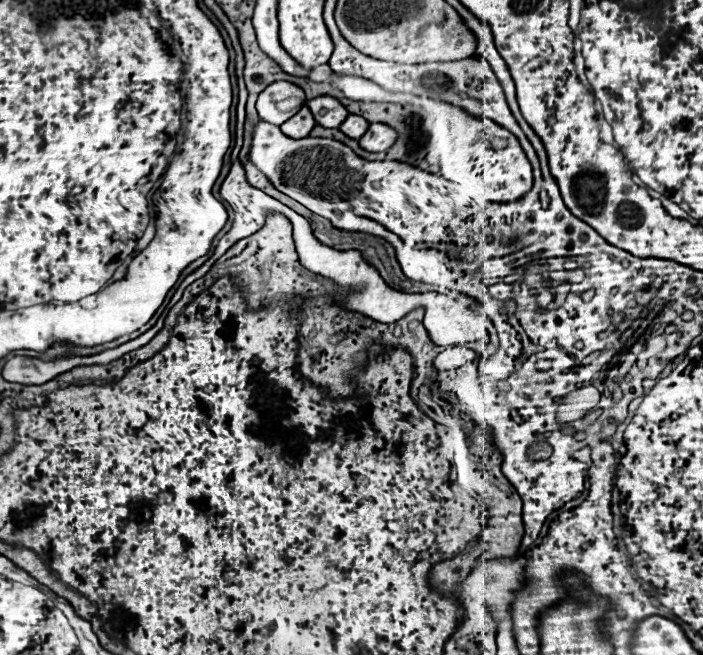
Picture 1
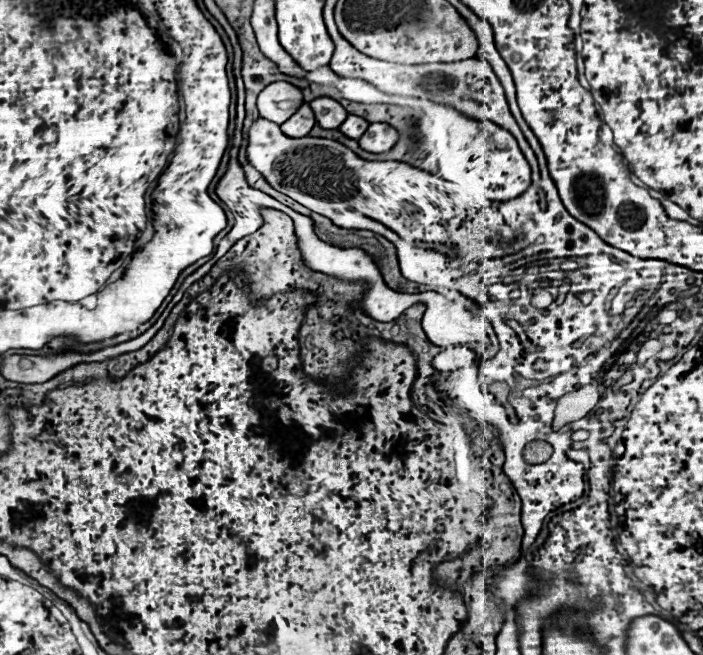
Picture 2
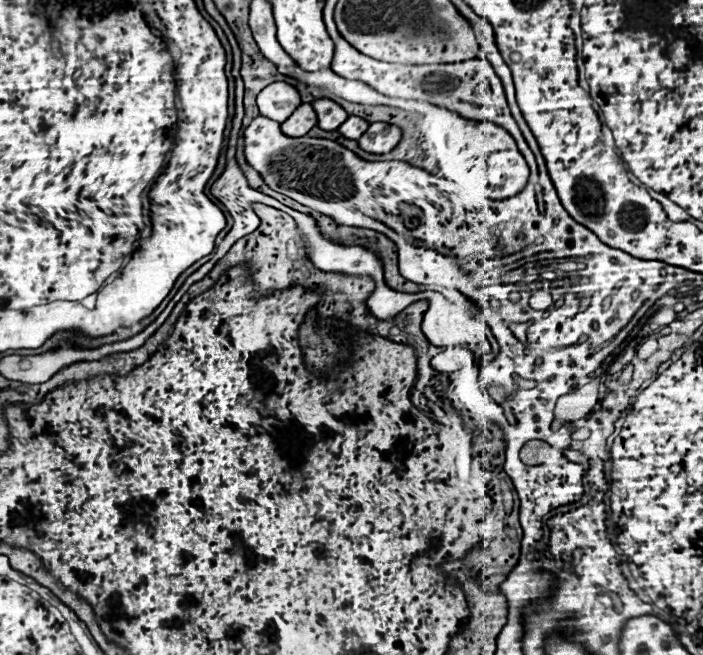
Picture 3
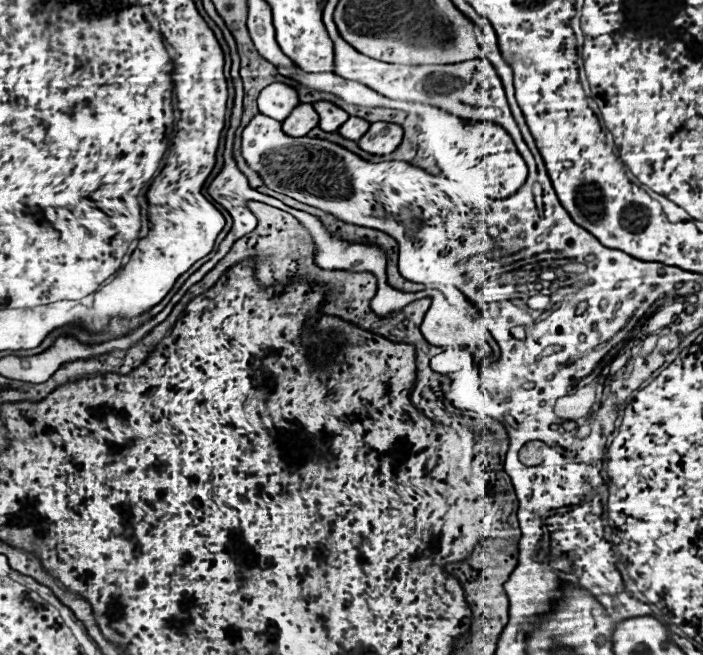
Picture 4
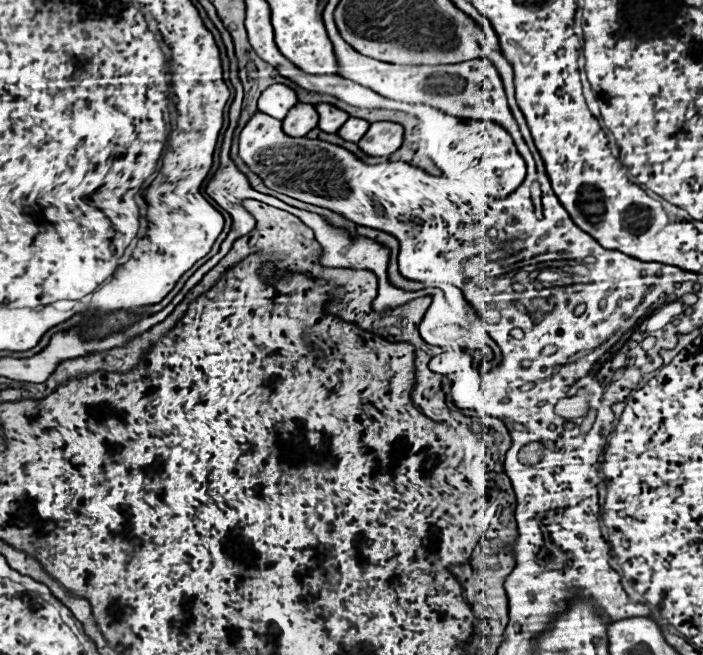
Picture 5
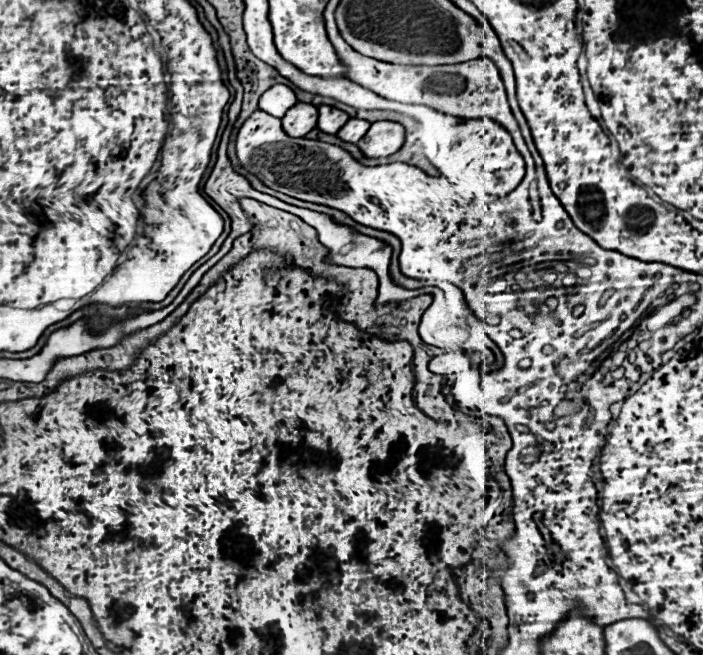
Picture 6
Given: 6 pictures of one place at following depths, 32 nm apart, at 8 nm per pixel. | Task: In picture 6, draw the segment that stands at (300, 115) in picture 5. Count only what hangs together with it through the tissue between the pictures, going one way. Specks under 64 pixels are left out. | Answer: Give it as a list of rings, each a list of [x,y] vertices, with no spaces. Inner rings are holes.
[[[298,102],[294,108],[286,112],[282,118],[282,128],[288,136],[292,138],[302,138],[310,130],[314,130],[318,124],[318,110],[312,104],[302,104]]]

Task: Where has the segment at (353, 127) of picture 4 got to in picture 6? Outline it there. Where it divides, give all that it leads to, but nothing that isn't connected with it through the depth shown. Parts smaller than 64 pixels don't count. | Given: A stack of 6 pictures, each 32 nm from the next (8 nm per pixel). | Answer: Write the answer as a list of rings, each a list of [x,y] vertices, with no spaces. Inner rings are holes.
[[[350,118],[350,120],[346,122],[346,128],[342,128],[342,132],[338,132],[338,138],[342,138],[344,142],[356,144],[356,142],[366,134],[368,128],[370,128],[370,122],[358,120],[358,118]]]

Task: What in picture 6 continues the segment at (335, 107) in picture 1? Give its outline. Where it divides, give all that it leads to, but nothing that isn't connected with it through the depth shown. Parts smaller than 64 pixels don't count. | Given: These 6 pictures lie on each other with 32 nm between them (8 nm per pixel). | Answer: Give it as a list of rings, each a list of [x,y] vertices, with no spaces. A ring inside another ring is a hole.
[[[318,106],[318,128],[326,134],[336,134],[346,122],[350,116],[346,116],[346,112],[334,108],[334,106]]]

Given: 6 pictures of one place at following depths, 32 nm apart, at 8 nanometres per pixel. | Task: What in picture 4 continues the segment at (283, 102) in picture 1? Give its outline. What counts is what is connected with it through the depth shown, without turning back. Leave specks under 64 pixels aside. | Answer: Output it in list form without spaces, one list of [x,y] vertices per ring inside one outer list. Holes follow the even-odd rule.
[[[274,82],[270,86],[266,86],[260,96],[258,96],[258,108],[260,114],[270,116],[278,122],[286,120],[286,116],[290,116],[290,112],[300,104],[298,100],[298,92],[282,82]]]

